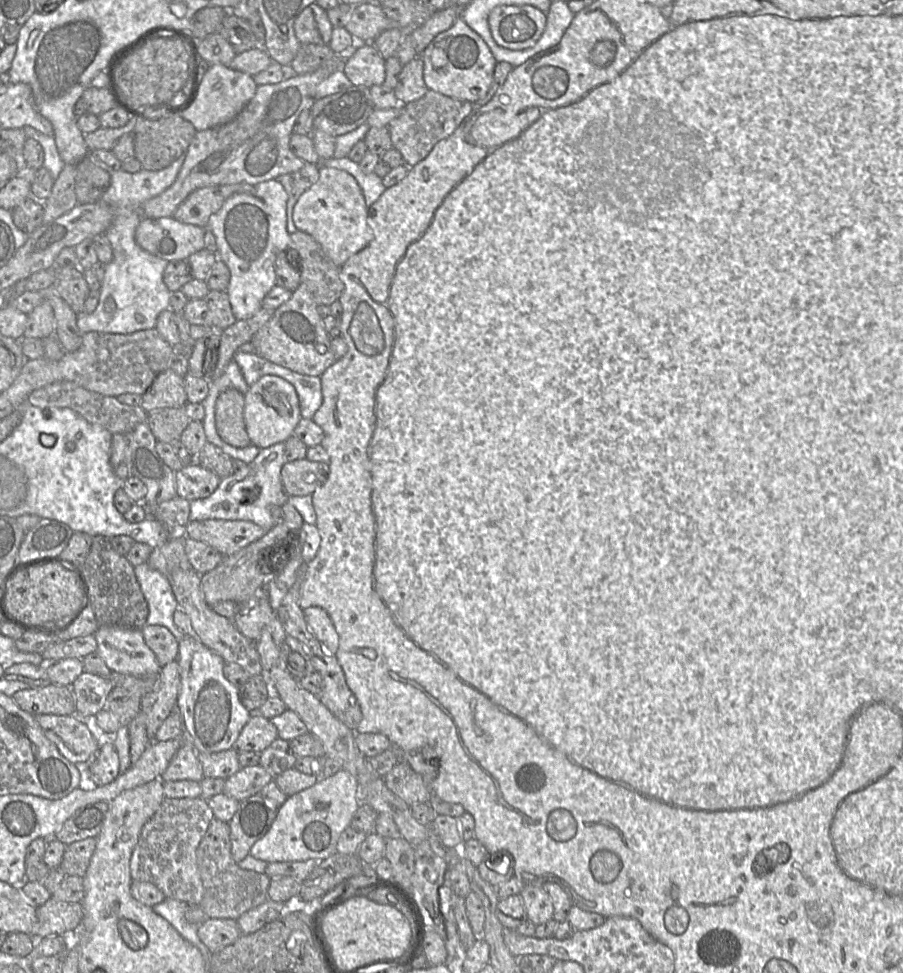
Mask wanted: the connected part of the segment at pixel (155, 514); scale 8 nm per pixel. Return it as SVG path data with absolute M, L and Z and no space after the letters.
M175 497L162 502L155 508L148 508L148 517L154 518L170 531L171 537L185 537L184 529L190 522L190 501Z

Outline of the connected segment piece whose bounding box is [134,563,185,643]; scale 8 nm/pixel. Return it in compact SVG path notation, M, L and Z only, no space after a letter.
M147 563L134 567L134 572L149 610L146 625L166 627L180 643L185 634L180 633L173 622L178 603L169 580Z

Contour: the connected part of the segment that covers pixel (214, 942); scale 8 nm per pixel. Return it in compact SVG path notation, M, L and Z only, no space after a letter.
M206 918L199 924L197 936L211 954L233 944L242 935L233 919Z

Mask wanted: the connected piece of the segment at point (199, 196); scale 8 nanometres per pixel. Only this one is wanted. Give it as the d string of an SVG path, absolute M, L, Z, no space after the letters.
M247 183L199 188L178 206L172 217L182 223L206 228L211 215L219 211L227 198L253 189L254 185Z

